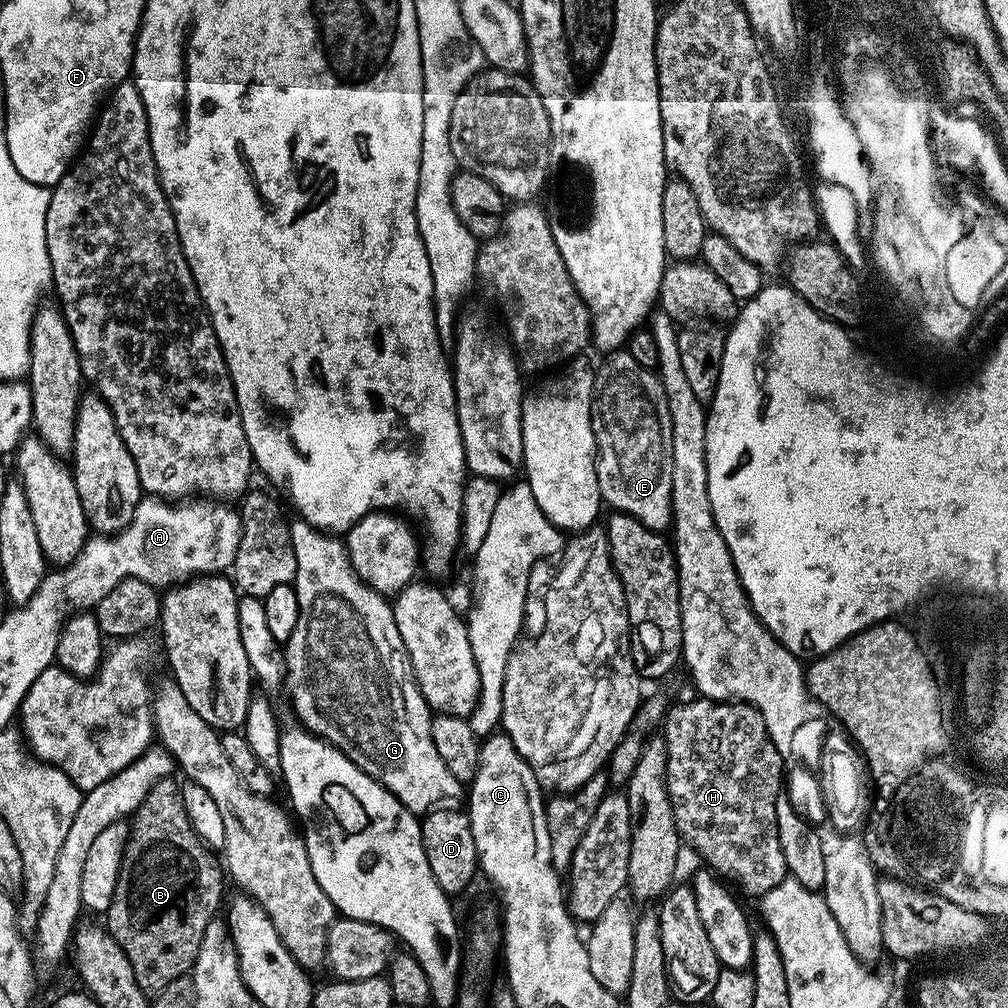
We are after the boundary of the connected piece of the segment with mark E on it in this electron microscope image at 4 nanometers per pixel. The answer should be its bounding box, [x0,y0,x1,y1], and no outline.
[592,350,672,533]

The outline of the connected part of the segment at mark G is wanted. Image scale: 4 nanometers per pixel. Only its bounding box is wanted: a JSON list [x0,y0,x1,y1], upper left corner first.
[282,518,462,814]

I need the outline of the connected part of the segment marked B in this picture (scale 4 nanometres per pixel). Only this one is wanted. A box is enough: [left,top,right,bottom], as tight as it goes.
[106,781,226,994]

